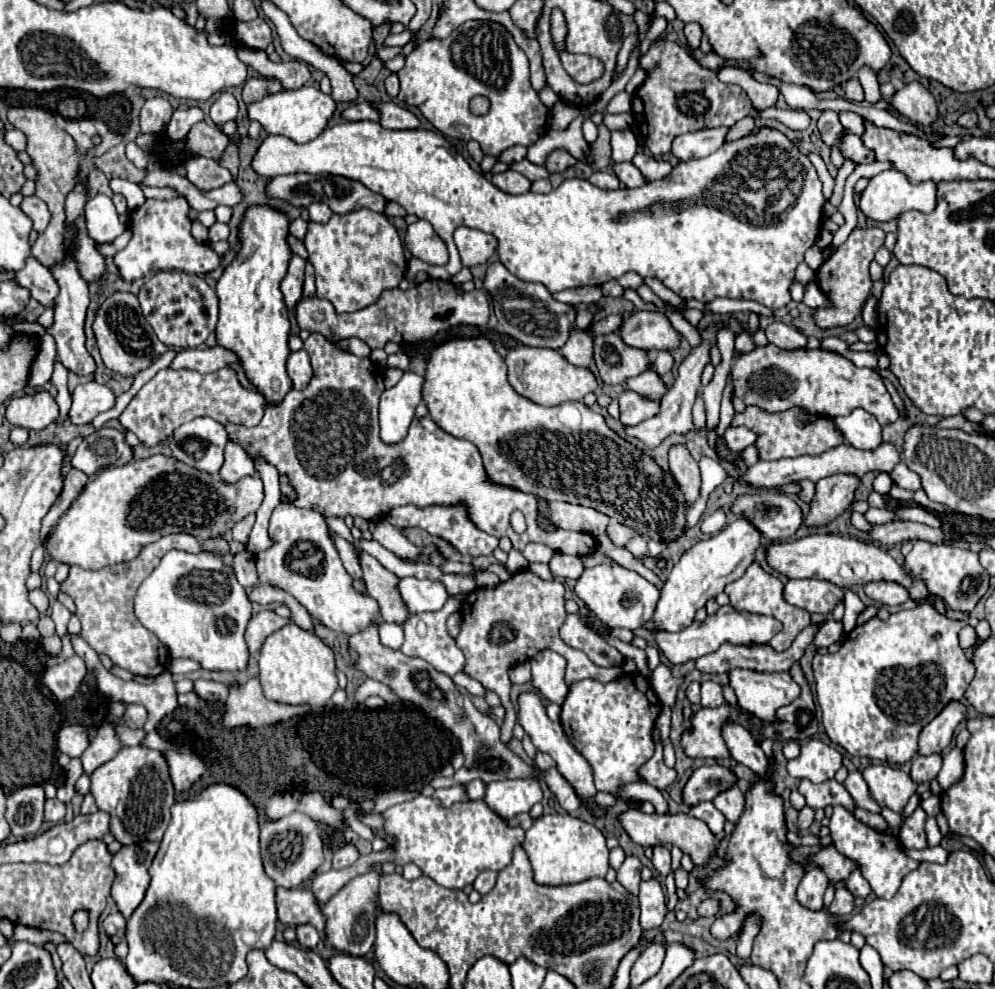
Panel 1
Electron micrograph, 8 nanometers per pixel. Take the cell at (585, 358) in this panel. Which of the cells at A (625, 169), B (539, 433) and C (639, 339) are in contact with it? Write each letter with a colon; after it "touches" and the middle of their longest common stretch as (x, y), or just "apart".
A: apart
B: apart
C: apart

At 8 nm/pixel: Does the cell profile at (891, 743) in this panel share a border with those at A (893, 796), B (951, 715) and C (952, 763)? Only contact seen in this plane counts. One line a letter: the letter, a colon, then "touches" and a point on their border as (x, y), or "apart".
A: touches (887, 763)
B: touches (930, 722)
C: apart

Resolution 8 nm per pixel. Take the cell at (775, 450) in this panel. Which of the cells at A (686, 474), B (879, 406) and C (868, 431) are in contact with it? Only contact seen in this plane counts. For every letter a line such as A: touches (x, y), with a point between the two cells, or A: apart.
A: apart
B: touches (780, 411)
C: touches (837, 429)

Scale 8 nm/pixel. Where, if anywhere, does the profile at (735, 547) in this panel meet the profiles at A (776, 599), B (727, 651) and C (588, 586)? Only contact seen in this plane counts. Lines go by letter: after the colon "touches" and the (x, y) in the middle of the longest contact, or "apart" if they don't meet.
A: touches (738, 578)
B: apart
C: touches (655, 609)

